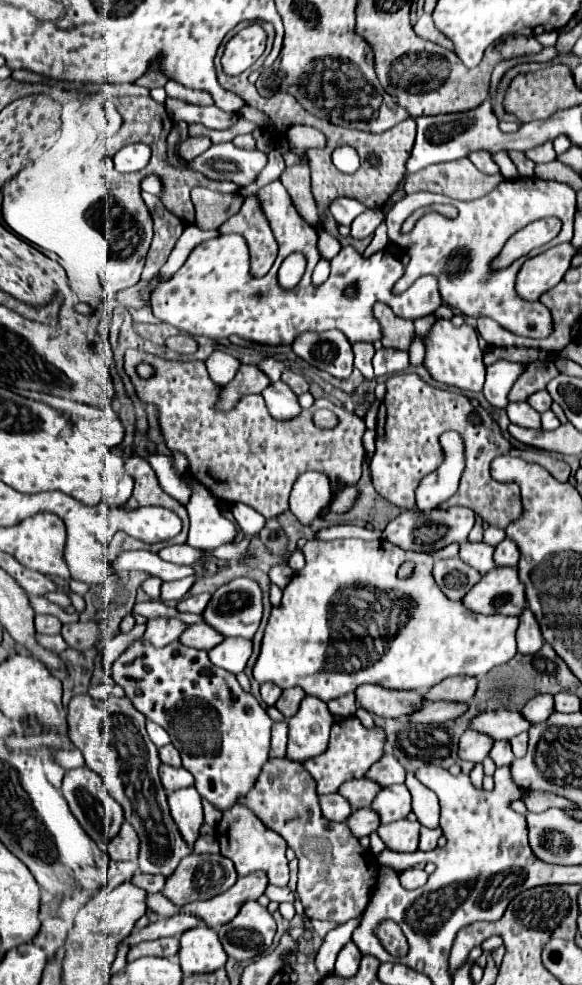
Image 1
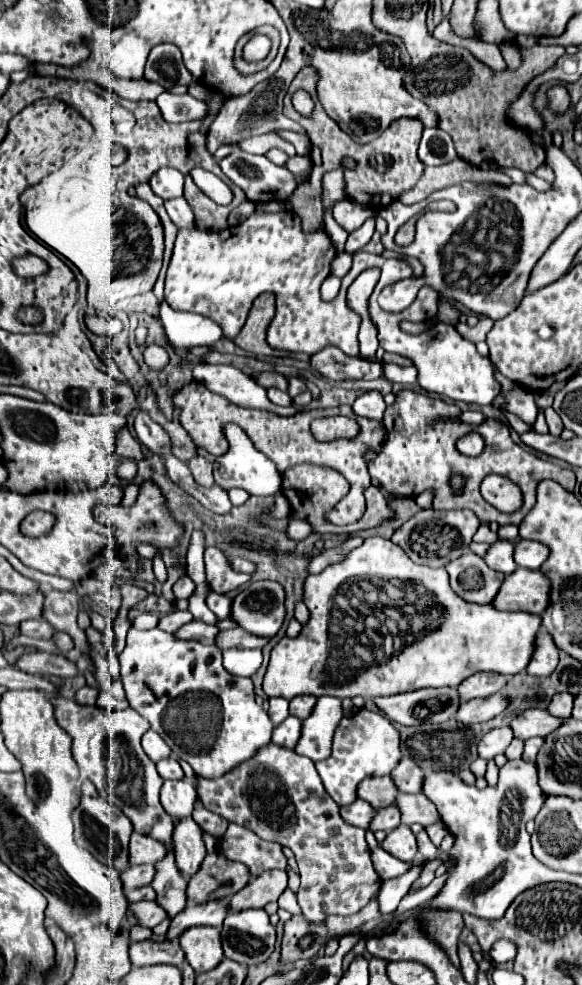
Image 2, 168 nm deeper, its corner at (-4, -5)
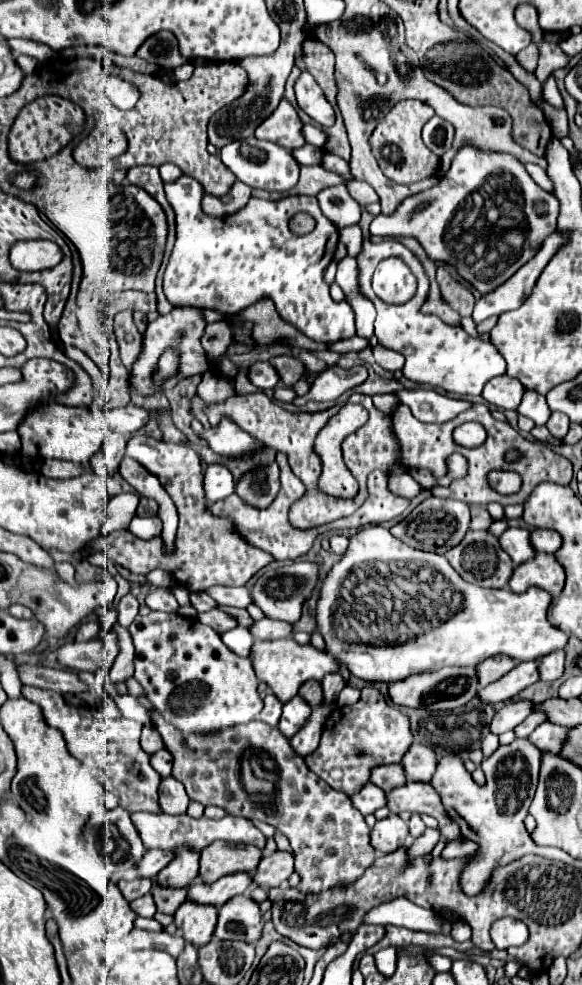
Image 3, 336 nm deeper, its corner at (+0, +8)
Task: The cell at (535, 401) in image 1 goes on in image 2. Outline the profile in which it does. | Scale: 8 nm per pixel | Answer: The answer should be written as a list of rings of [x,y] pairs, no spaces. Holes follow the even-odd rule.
[[[546,408],[544,414],[546,414],[546,422],[548,422],[548,428],[550,428],[550,434],[552,436],[560,436],[562,434],[562,428],[564,428],[560,416],[554,412],[554,408]]]

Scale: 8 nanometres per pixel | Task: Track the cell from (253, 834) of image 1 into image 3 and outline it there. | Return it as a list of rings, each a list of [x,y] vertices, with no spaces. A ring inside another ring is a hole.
[[[132,813],[132,823],[144,843],[146,849],[176,849],[178,845],[192,845],[194,851],[200,851],[202,847],[210,845],[216,839],[222,839],[226,843],[242,843],[242,845],[254,845],[258,849],[264,849],[266,845],[266,837],[258,831],[258,827],[254,827],[252,821],[242,819],[242,817],[234,817],[234,815],[226,815],[224,819],[192,819],[188,815],[166,815],[166,813]]]

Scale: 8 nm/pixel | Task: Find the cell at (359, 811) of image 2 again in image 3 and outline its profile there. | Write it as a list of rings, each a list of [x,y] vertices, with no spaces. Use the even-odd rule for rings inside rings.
[[[366,783],[358,793],[354,793],[352,797],[352,805],[362,813],[362,815],[370,815],[376,809],[386,805],[386,793],[380,791],[378,787],[374,787],[372,783]]]

